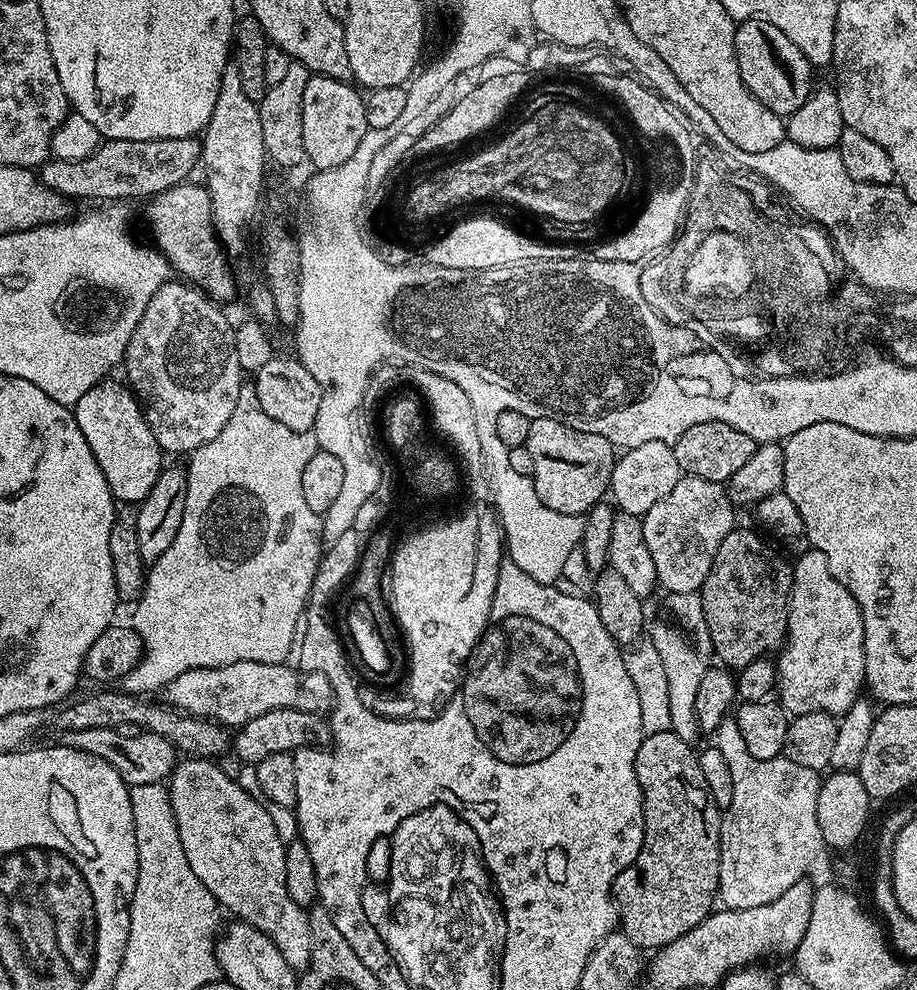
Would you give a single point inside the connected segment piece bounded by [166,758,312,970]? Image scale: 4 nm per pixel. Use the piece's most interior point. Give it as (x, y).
(229, 839)

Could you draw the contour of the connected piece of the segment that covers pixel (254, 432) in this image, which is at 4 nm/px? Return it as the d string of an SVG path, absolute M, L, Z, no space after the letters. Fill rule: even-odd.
M241 387L238 394L238 402L234 406L234 414L230 414L230 422L222 426L222 434L206 446L191 453L189 464L186 464L188 473L188 485L186 486L186 510L182 510L182 526L178 526L178 538L174 538L174 546L158 558L147 569L144 581L144 592L140 595L138 603L131 609L131 627L136 629L140 635L142 651L138 666L125 674L122 681L122 688L125 692L133 694L159 693L165 684L174 682L180 674L186 674L190 670L199 668L217 668L234 662L270 662L271 664L285 663L287 655L290 654L290 642L294 637L294 626L297 625L299 615L304 614L308 606L308 595L314 582L314 574L320 565L320 557L326 549L324 538L324 522L321 513L310 510L306 501L302 499L302 470L306 470L306 462L314 458L318 451L315 431L295 432L290 426L282 426L270 414L266 414L260 408L256 397L255 387Z

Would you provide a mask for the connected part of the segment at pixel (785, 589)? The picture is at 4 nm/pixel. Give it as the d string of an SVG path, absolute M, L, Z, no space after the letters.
M733 527L730 534L723 538L710 573L700 588L703 620L707 626L707 639L711 642L719 660L725 667L739 670L760 655L769 655L779 651L787 639L789 618L789 594L792 589L791 561L776 549L761 533Z

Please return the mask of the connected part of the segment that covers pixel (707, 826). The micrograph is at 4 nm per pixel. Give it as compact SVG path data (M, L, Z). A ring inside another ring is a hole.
M671 730L664 733L650 733L645 735L643 742L638 746L638 754L634 762L634 770L640 783L640 793L644 799L644 837L642 838L642 850L638 854L638 858L629 868L622 870L618 874L614 885L614 899L618 909L619 927L626 934L626 938L630 938L630 942L634 942L634 946L638 946L642 950L648 950L648 948L659 950L670 942L682 938L682 934L694 930L694 926L698 926L707 918L718 900L720 891L720 821L722 819L722 810L712 801L712 795L706 786L706 778L702 778L702 766L700 765L697 749L694 750L692 747L693 745L689 741L678 738L678 734L674 734Z

